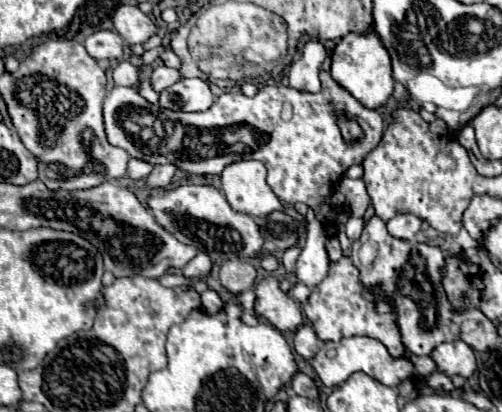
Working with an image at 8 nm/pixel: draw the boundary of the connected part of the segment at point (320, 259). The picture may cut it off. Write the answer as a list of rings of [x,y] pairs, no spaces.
[[[308,210],[306,218],[308,218],[308,238],[306,238],[306,246],[302,248],[298,256],[294,274],[298,282],[312,288],[322,282],[324,274],[328,274],[330,262],[328,262],[328,254],[324,248],[324,242],[326,242],[324,224],[314,216],[312,210]]]

